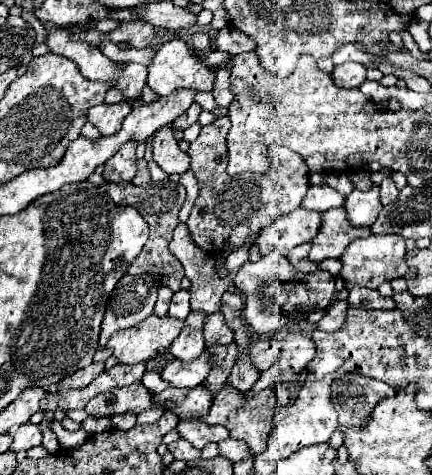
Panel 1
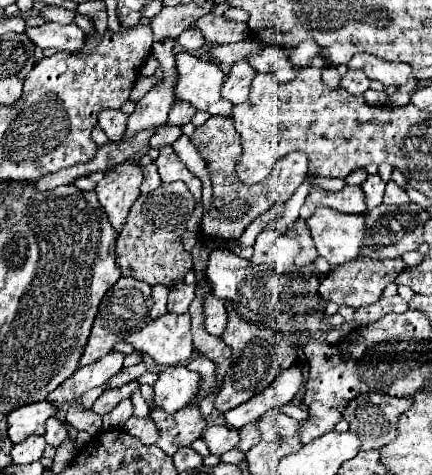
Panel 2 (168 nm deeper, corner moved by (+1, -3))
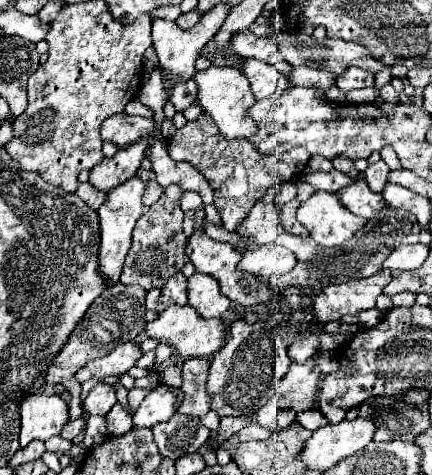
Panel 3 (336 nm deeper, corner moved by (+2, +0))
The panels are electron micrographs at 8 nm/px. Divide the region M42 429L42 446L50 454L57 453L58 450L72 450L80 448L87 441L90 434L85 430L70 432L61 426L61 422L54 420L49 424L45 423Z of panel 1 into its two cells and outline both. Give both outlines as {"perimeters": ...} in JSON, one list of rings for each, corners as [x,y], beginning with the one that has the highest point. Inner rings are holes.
{"perimeters":[[[[54,420],[49,423],[50,430],[57,435],[58,442],[61,450],[72,450],[74,448],[80,448],[81,445],[87,441],[90,434],[85,430],[77,430],[70,432],[61,426],[61,422]]],[[[43,424],[41,429],[43,435],[42,446],[45,447],[45,449],[49,451],[50,454],[57,453],[58,450],[61,450],[57,435],[55,435],[55,433],[50,430],[49,424]]]]}

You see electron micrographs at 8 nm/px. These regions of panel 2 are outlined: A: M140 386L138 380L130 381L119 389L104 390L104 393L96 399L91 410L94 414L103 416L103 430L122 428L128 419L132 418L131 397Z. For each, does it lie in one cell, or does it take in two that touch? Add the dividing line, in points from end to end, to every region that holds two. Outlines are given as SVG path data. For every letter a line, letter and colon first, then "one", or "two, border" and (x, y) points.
A: two, border (130, 400), (122, 399), (106, 414), (102, 415)

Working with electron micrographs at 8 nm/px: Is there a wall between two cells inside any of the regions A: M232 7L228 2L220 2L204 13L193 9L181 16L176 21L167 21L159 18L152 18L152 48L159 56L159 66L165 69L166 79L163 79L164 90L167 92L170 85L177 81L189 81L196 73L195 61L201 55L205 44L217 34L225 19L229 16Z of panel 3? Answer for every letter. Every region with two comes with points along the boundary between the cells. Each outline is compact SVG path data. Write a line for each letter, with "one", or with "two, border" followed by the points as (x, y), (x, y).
A: two, border (203, 13), (196, 23), (188, 29), (183, 29), (176, 21)

